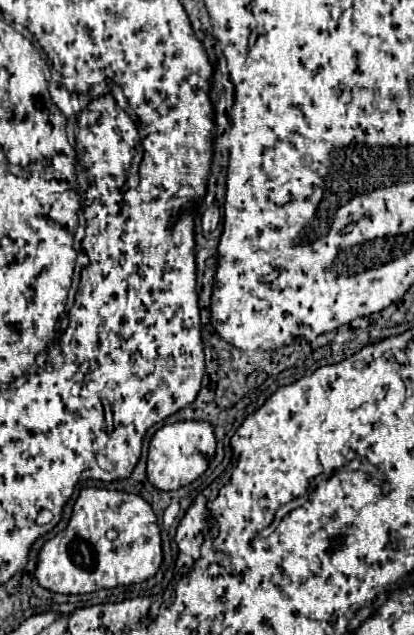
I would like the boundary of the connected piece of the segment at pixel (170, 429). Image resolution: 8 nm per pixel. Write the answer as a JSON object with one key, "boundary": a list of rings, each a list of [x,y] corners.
{"boundary":[[[183,420],[175,424],[165,424],[151,438],[147,478],[159,490],[177,490],[197,480],[207,470],[209,462],[215,458],[215,452],[217,452],[217,440],[215,440],[213,426],[209,422]]]}

